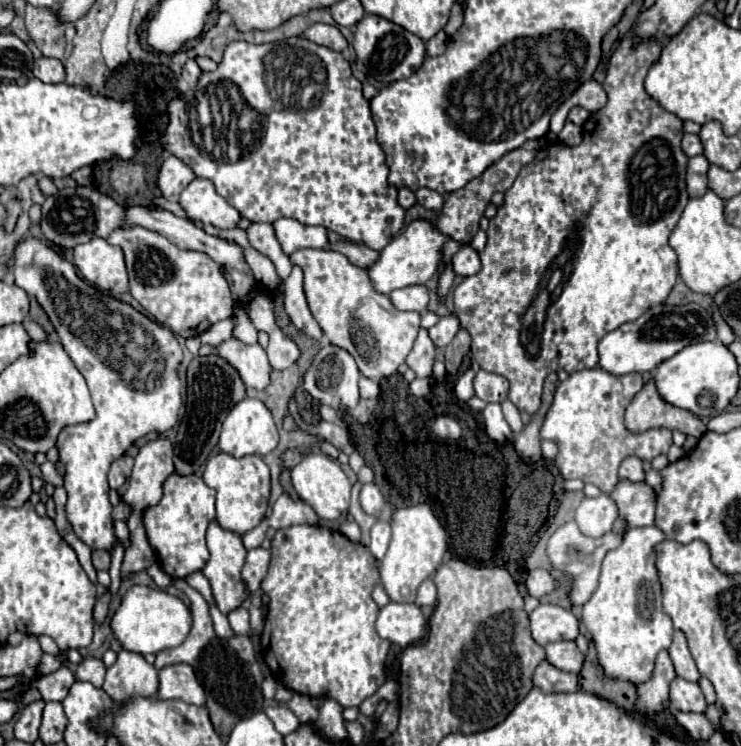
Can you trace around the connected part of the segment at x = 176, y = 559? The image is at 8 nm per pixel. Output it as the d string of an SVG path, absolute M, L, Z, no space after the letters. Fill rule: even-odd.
M172 473L166 481L164 481L164 495L156 505L150 505L142 511L142 523L146 529L146 537L148 543L158 551L158 561L160 567L172 577L172 579L184 579L190 573L200 571L206 561L208 561L208 547L206 547L206 527L208 523L216 517L214 513L214 489L210 489L202 477L198 475L178 475Z

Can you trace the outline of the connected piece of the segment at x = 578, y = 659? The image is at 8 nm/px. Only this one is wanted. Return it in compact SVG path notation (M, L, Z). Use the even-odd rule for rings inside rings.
M556 641L546 645L546 659L562 671L578 673L584 663L584 653L578 649L576 641Z

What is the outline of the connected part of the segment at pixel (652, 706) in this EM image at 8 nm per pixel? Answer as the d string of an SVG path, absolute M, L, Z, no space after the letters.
M660 651L656 657L656 665L652 677L638 685L638 709L644 713L660 711L668 705L668 687L676 677L672 661L666 651Z

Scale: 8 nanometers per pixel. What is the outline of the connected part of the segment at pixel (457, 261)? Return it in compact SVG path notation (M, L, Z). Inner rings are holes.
M464 245L452 259L450 259L450 265L454 269L456 275L460 277L470 277L474 273L478 273L480 269L480 259L478 259L478 253L470 247L470 245Z

